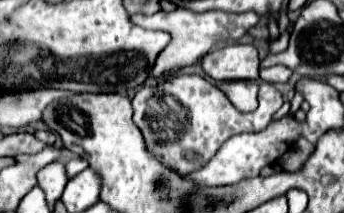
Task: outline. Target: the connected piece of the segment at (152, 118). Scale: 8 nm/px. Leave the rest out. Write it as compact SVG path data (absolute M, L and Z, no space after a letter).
M178 73L176 77L158 83L156 87L142 87L132 99L134 123L144 135L148 151L160 159L160 163L178 175L198 171L220 145L238 133L262 131L272 121L272 115L282 107L284 99L272 83L260 83L258 89L258 109L252 113L242 113L224 93L200 75Z

